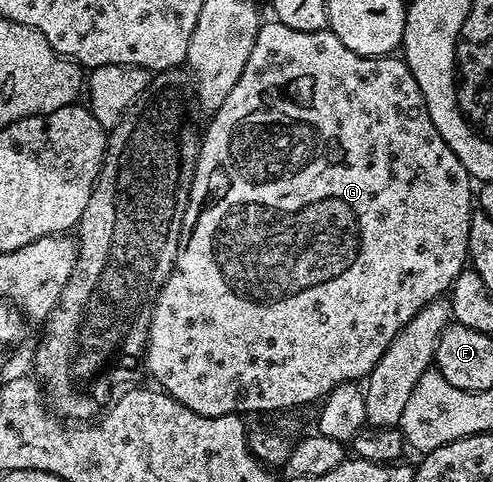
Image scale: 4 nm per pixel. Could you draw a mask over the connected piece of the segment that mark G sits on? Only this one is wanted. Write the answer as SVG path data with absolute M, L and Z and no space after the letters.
M276 21L262 22L261 28L257 30L255 45L251 45L251 57L247 57L247 65L243 65L243 73L239 81L235 81L235 89L227 93L227 101L218 111L212 112L209 128L205 131L205 140L199 143L199 154L197 156L197 168L193 171L193 184L189 190L189 204L185 206L185 216L181 226L181 240L177 246L177 256L173 262L171 273L163 285L163 289L157 294L157 303L153 307L153 316L149 326L149 345L145 348L143 356L144 370L149 370L149 375L154 379L156 386L170 395L172 399L177 399L187 409L191 409L200 415L241 415L245 411L285 411L288 407L301 407L304 403L316 404L325 398L331 389L335 389L341 383L352 383L364 380L375 369L379 357L395 341L395 337L431 301L442 298L453 286L455 277L466 266L469 253L469 226L471 217L475 210L475 187L471 182L469 170L455 157L451 145L443 141L439 129L435 129L435 121L431 121L427 101L419 89L419 81L411 73L411 69L406 65L404 58L401 57L370 57L351 53L339 37L331 30L312 31L303 33L299 29L291 29L288 25L283 25Z

